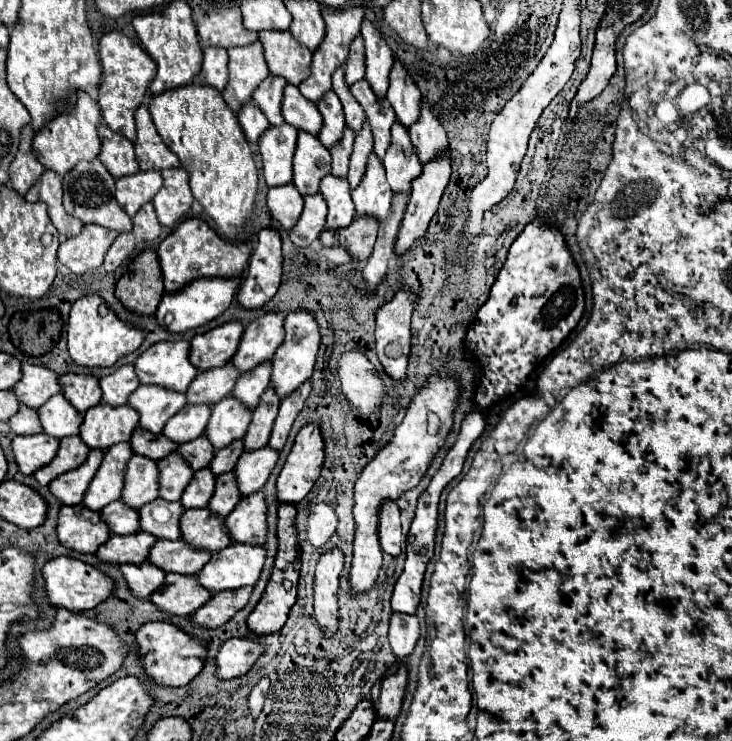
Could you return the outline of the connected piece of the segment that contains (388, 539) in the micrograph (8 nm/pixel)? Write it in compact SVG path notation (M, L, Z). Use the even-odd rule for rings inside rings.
M384 502L380 510L380 546L390 556L400 556L402 548L402 526L400 526L400 510L396 502Z

